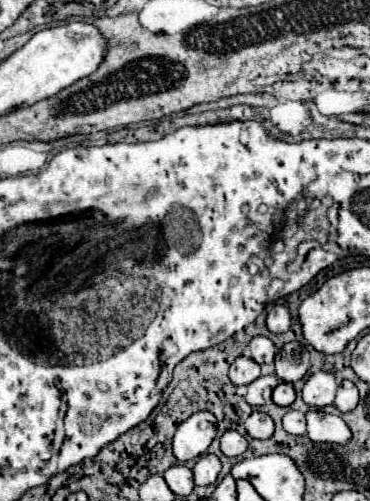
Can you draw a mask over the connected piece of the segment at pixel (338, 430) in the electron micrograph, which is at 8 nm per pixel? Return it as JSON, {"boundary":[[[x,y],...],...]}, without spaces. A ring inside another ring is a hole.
{"boundary":[[[308,411],[306,421],[308,421],[308,437],[312,441],[346,443],[352,437],[348,425],[338,415],[330,415],[324,411]]]}

